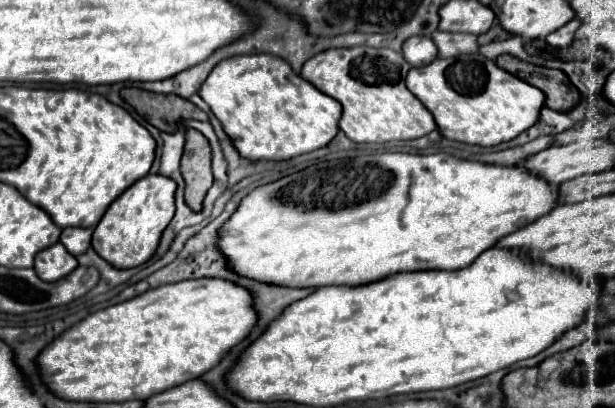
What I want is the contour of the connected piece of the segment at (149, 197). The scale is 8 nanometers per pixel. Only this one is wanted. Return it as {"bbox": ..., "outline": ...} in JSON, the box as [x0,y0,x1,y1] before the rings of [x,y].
{"bbox":[92,174,176,268],"outline":[[[160,174],[144,176],[108,206],[106,214],[94,228],[92,248],[114,268],[134,268],[148,262],[158,250],[166,224],[170,224],[170,220],[174,218],[176,212],[174,194],[176,194],[174,180]]]}

